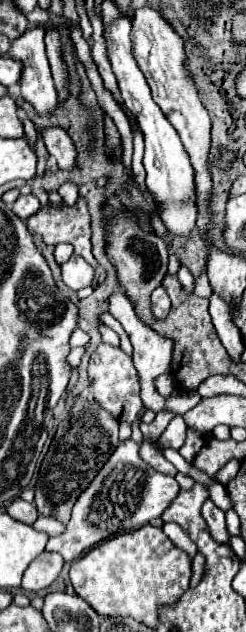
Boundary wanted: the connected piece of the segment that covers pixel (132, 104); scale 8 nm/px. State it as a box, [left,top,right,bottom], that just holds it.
[105,17,197,239]

